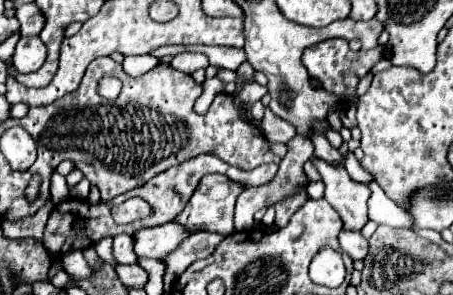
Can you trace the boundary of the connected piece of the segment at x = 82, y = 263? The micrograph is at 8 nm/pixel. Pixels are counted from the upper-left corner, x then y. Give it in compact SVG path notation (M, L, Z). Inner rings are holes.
M79 249L77 251L67 251L61 259L63 259L67 271L71 275L75 275L77 279L83 279L83 277L89 277L91 275L89 265L87 265L87 261L85 261L85 257L83 257L83 253Z

